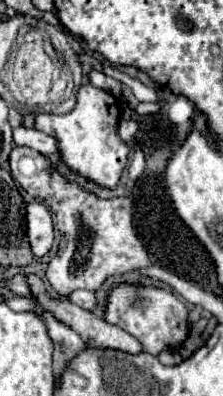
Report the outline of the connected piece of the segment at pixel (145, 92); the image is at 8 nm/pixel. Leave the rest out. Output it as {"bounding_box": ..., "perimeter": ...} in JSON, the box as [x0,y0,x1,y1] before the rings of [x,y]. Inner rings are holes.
{"bounding_box":[103,65,159,103],"perimeter":[[[105,65],[105,67],[103,67],[103,73],[105,73],[105,75],[109,75],[109,77],[113,77],[113,79],[117,79],[117,81],[121,81],[121,83],[125,83],[125,85],[135,93],[135,97],[137,97],[139,101],[157,101],[157,103],[159,103],[157,93],[155,93],[153,89],[145,87],[139,79],[129,77],[127,73],[121,73],[121,71],[113,69],[111,65]]]}

